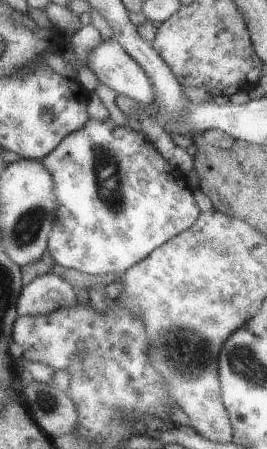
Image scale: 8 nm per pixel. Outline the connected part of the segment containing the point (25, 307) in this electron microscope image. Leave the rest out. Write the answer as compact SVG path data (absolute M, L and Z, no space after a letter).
M42 272L26 284L17 299L20 315L44 315L77 305L76 289L53 272Z

